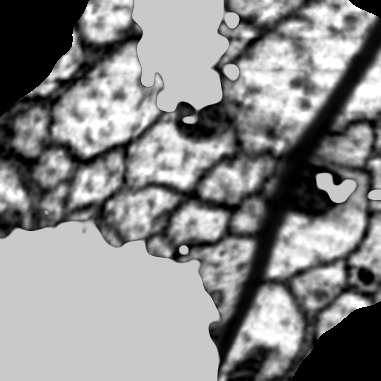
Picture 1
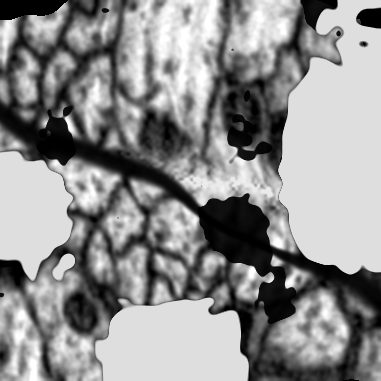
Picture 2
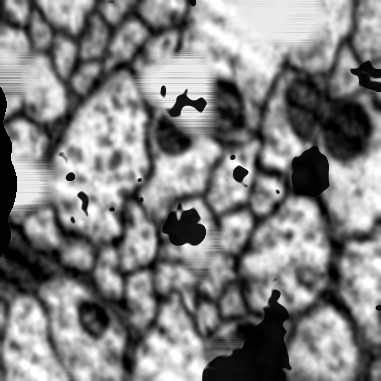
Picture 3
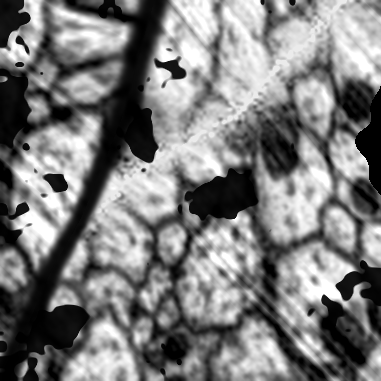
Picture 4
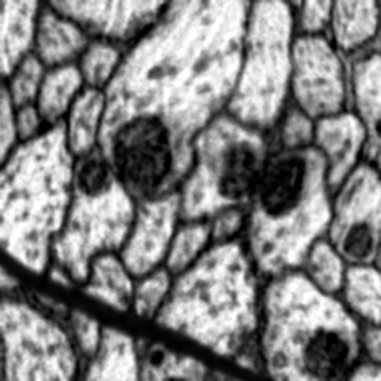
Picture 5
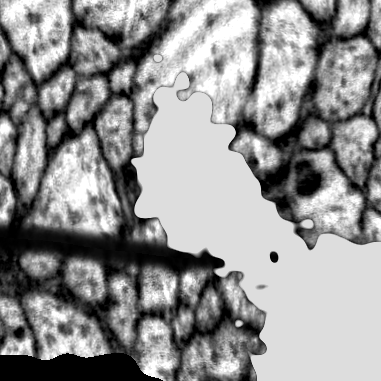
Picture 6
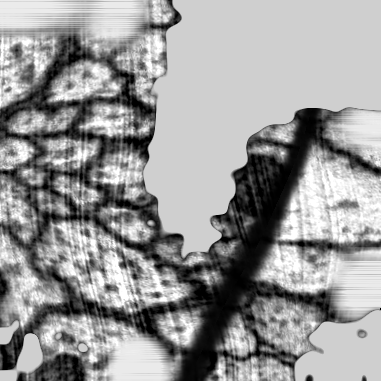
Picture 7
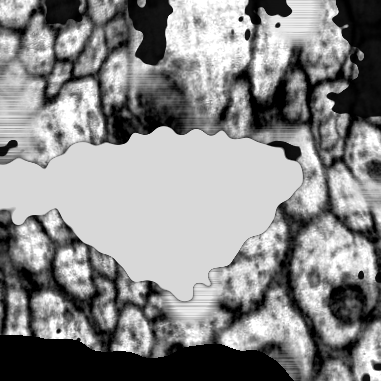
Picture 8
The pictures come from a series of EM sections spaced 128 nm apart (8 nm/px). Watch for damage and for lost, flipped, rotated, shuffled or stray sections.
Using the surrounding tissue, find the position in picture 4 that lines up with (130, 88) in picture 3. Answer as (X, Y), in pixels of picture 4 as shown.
(90, 120)

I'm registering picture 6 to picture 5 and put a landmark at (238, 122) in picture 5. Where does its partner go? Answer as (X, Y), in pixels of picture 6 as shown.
(253, 124)

